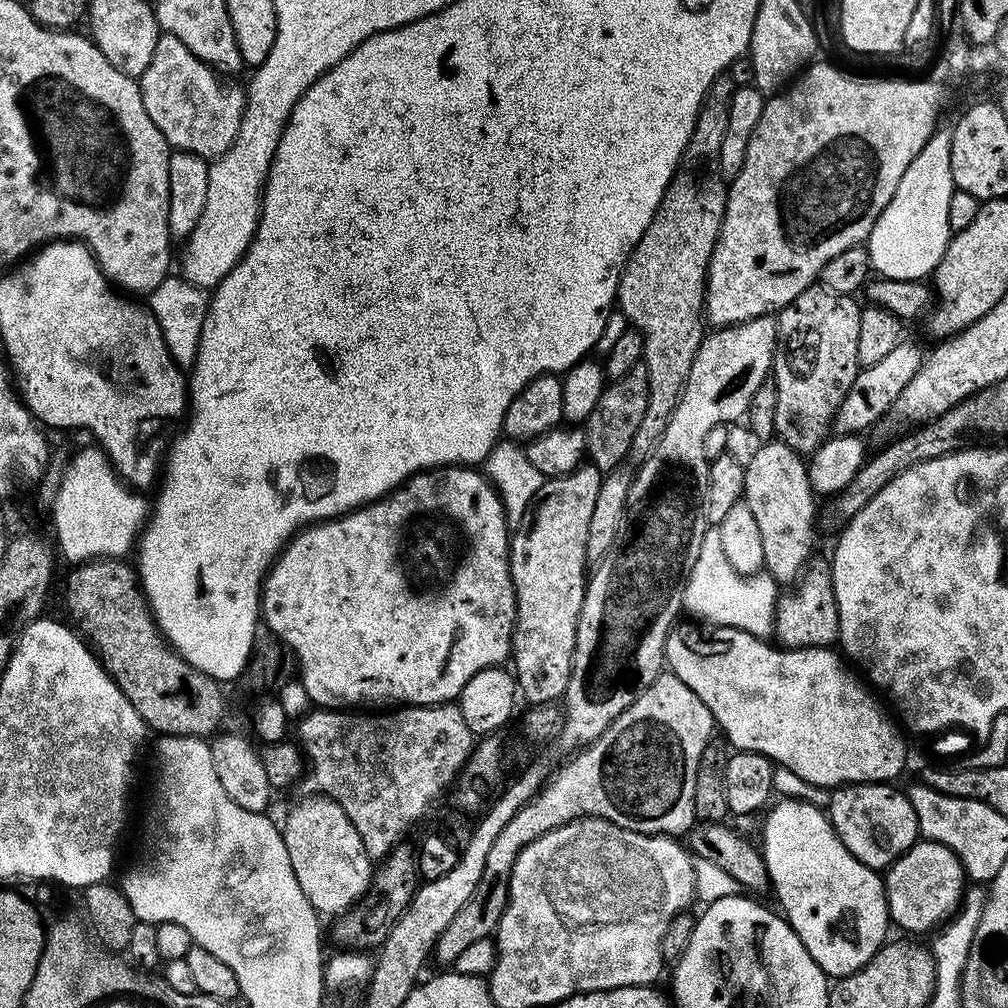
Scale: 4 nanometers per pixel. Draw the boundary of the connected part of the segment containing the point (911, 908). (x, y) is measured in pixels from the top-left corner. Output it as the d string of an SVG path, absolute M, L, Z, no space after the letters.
M921 839L899 856L883 873L882 879L888 919L904 934L931 933L939 929L956 915L966 891L965 870L959 858L947 846L928 839Z

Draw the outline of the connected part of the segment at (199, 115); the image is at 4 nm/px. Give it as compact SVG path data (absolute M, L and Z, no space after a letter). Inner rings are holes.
M168 33L160 36L150 64L138 83L146 112L171 149L213 160L233 144L245 110L247 91L242 84L228 88L217 79L216 70L197 58L178 38Z

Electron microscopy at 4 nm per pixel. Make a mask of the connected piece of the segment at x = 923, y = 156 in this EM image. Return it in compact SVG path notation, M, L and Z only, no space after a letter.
M933 131L931 138L922 146L918 158L906 166L894 198L882 210L878 222L874 222L866 247L872 267L883 278L895 280L924 280L935 273L942 254L953 235L950 218L950 198L954 191L950 174L951 131Z

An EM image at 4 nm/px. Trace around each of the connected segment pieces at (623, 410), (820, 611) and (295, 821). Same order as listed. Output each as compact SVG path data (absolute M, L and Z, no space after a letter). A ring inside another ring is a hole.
M643 363L635 364L625 376L611 381L602 398L598 398L598 406L594 406L590 418L584 421L582 431L587 459L600 473L613 472L625 463L624 459L629 459L634 434L646 415L646 398L650 398L650 382Z
M809 563L798 583L776 602L775 643L786 648L826 648L837 643L840 619L836 595L832 589L832 574L827 563Z
M319 794L305 797L291 808L281 825L286 852L298 886L317 913L339 916L367 895L374 864L340 804Z

